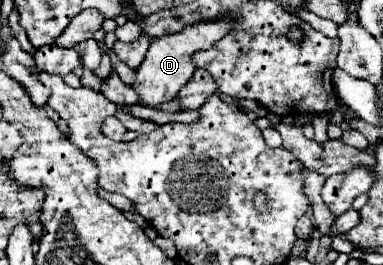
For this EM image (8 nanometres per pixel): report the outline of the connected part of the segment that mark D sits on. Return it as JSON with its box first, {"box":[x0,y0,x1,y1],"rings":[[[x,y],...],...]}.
{"box":[131,16,233,108],"rings":[[[225,16],[225,20],[203,20],[203,22],[191,24],[189,28],[183,28],[173,36],[155,38],[153,44],[149,46],[149,52],[143,64],[137,70],[137,80],[131,86],[143,98],[143,104],[149,108],[157,108],[159,104],[173,100],[195,72],[195,64],[191,56],[197,50],[209,50],[217,40],[221,40],[221,36],[225,36],[225,32],[231,32],[233,28],[231,24],[233,20],[229,20],[229,16]]]}

